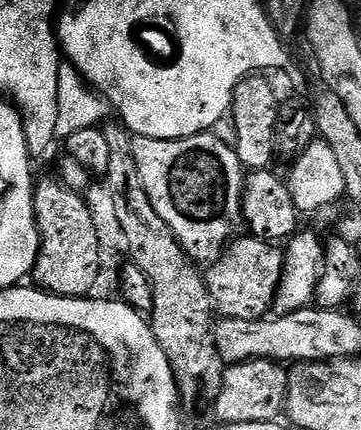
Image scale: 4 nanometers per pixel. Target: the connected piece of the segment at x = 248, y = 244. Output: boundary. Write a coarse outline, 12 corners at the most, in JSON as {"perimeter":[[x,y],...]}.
{"perimeter":[[232,240],[205,269],[220,318],[272,312],[283,249]]}

